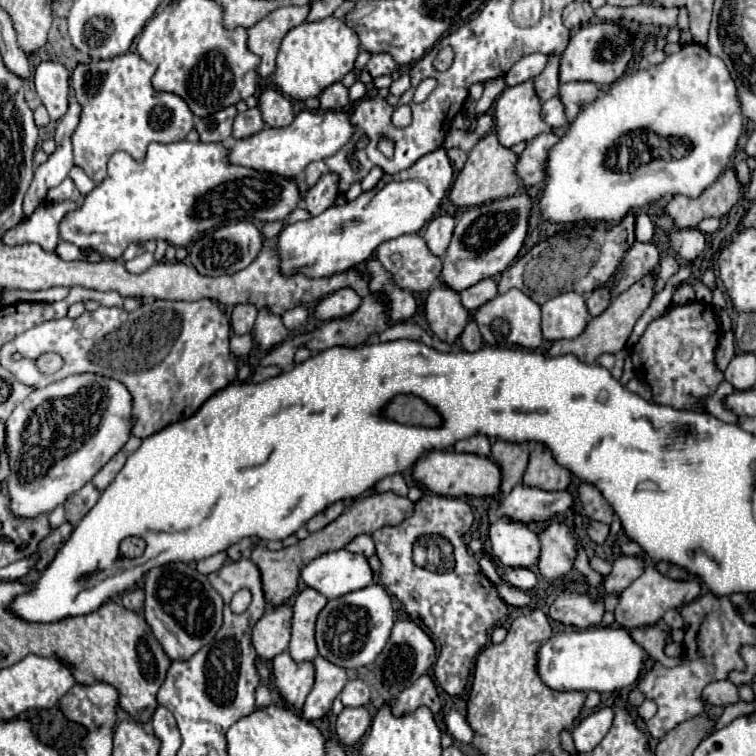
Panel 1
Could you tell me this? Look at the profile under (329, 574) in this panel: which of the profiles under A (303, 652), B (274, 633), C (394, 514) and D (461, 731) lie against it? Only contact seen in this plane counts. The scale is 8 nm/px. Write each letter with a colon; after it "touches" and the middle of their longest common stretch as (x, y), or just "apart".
A: touches (319, 592)
B: apart
C: touches (318, 556)
D: apart

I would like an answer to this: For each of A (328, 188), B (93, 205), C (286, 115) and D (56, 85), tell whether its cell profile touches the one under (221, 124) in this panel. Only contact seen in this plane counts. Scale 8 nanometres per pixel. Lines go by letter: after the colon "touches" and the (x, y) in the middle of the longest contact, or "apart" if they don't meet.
A: apart
B: touches (212, 142)
C: apart
D: apart

